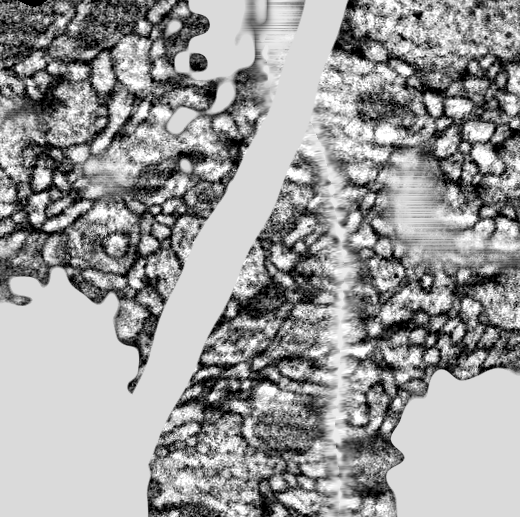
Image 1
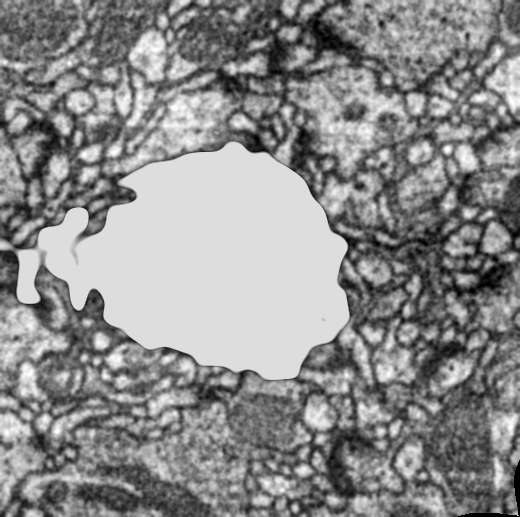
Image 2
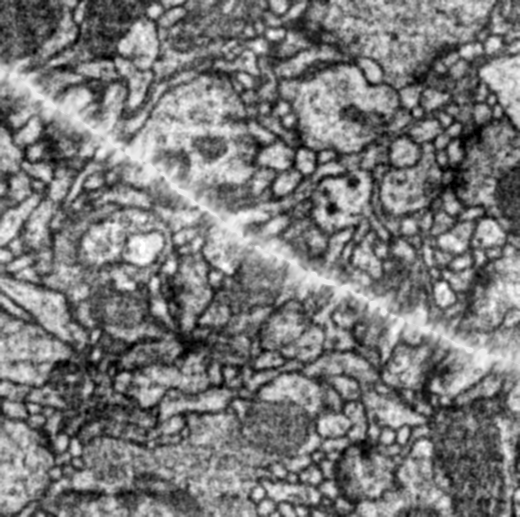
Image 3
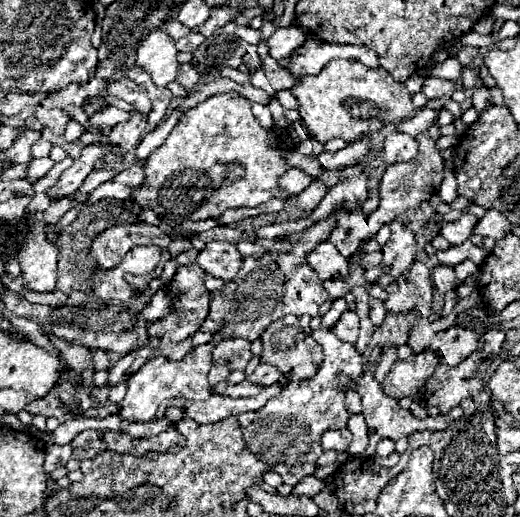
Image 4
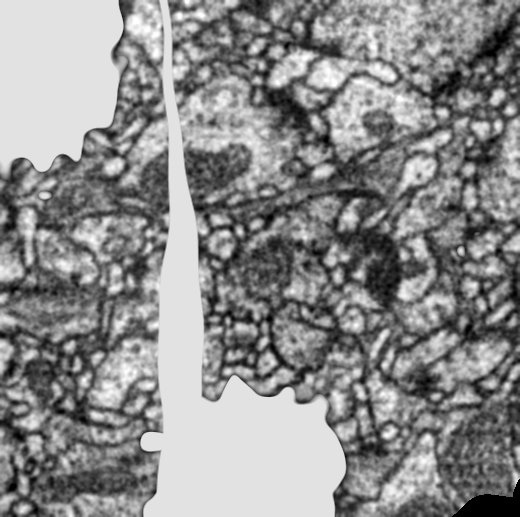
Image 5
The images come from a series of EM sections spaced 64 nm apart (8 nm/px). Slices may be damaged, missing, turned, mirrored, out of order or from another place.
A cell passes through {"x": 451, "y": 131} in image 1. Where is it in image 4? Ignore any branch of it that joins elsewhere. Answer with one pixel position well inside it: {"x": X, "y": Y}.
{"x": 399, "y": 149}

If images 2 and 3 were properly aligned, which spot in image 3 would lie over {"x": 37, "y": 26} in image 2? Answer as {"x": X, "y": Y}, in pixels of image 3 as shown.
{"x": 28, "y": 21}

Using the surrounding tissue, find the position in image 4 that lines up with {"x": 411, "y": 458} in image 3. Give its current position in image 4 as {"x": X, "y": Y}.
{"x": 410, "y": 468}

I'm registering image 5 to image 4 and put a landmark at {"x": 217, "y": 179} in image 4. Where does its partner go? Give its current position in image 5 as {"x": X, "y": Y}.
{"x": 215, "y": 164}

